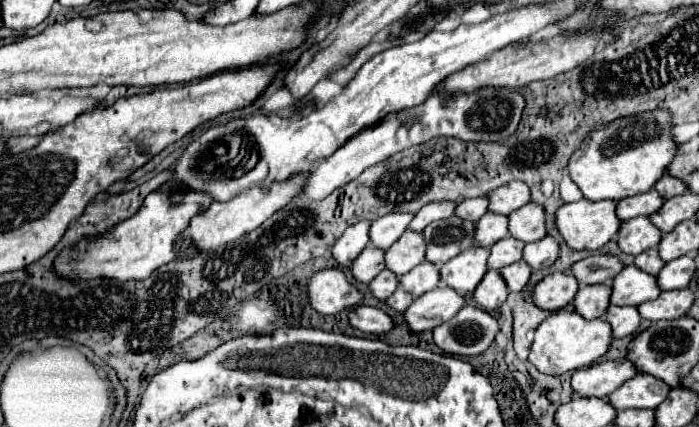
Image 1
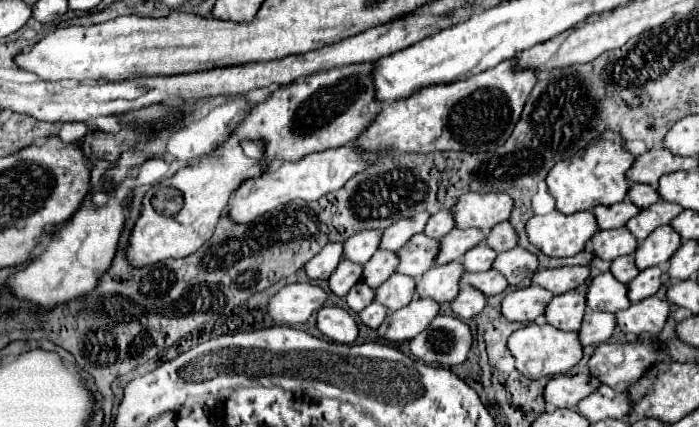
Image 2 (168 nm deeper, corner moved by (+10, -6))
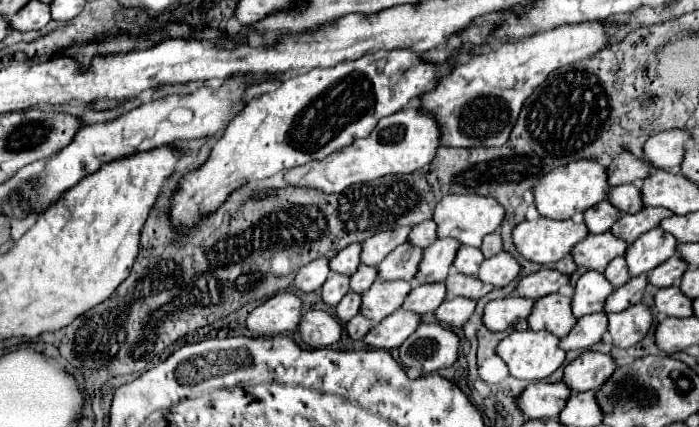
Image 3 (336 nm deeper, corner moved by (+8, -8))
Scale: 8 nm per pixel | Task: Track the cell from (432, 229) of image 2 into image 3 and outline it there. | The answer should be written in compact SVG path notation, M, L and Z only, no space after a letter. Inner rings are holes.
M434 219L430 221L424 221L420 225L414 225L412 233L408 235L408 243L412 245L418 245L422 249L426 249L430 243L434 243L438 239L436 235L436 225L434 225Z

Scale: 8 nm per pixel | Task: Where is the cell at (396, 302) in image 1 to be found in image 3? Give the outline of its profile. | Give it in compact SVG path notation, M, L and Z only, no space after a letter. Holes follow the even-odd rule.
M356 315L356 317L350 319L348 325L346 325L348 335L350 335L352 339L364 339L366 333L370 331L370 327L372 327L370 319L368 319L368 317L362 317L362 315Z

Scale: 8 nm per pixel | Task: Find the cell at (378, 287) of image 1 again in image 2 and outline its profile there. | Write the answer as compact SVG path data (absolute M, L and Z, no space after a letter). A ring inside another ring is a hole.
M358 281L346 295L346 305L352 309L352 311L362 311L364 307L368 307L372 303L372 295L374 291L364 283L364 281Z

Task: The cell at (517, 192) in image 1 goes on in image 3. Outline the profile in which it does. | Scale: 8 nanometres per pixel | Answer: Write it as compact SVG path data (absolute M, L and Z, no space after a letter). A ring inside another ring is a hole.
M446 195L434 211L434 221L438 225L438 237L454 237L458 239L462 245L470 245L470 247L480 247L484 235L494 233L502 219L504 219L504 207L490 197L482 197L482 195Z

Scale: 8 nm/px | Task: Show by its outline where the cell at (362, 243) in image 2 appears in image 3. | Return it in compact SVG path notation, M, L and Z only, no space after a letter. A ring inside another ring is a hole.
M360 243L348 245L346 249L342 249L342 253L338 253L336 257L330 259L330 269L338 271L342 275L356 273L358 265L360 265Z

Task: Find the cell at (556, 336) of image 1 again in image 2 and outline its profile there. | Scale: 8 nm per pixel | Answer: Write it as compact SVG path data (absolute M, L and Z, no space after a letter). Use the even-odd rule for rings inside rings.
M530 323L508 337L506 347L516 359L516 369L528 379L540 379L546 375L562 375L570 367L574 367L582 359L582 345L578 341L578 333L560 331L552 325L536 325Z

